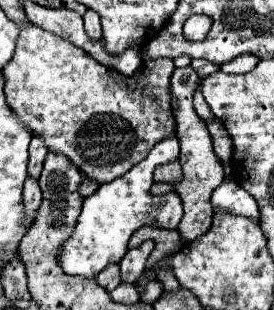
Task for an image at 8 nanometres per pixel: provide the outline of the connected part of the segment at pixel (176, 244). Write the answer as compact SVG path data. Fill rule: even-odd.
M150 226L139 228L129 240L129 249L137 248L145 240L153 240L155 242L155 250L151 252L149 260L147 260L147 270L151 270L159 260L167 258L169 254L177 252L183 248L181 236L177 230L159 230Z

